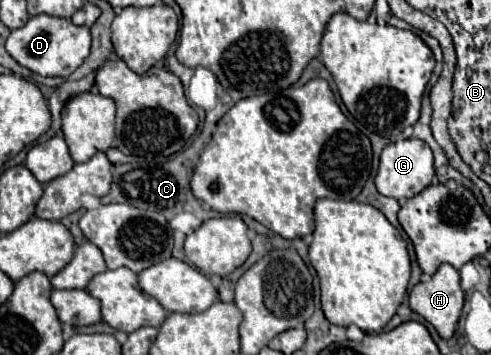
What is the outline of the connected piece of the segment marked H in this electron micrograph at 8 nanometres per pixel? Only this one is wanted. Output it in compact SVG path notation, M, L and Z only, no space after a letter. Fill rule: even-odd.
M441 265L435 271L435 275L431 275L431 279L419 281L409 293L411 311L421 315L425 321L429 321L443 339L451 339L453 337L457 321L459 321L459 315L461 315L461 309L463 309L463 303L465 303L465 293L459 287L459 273L451 265Z

